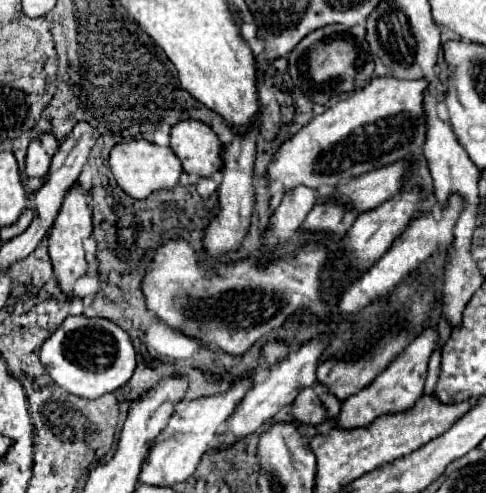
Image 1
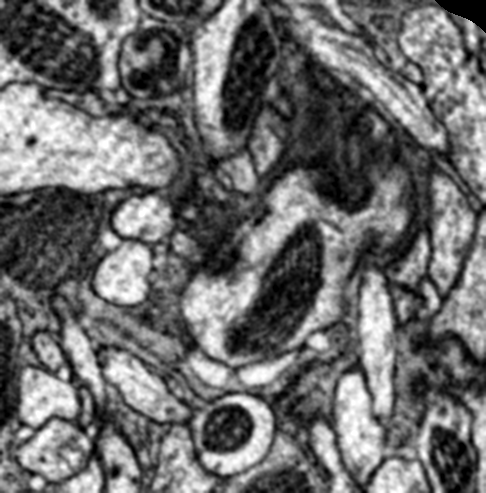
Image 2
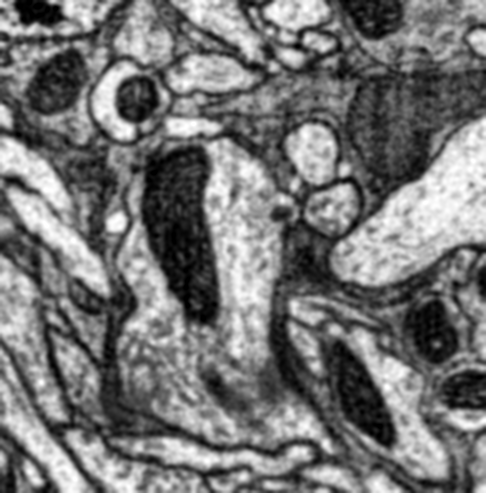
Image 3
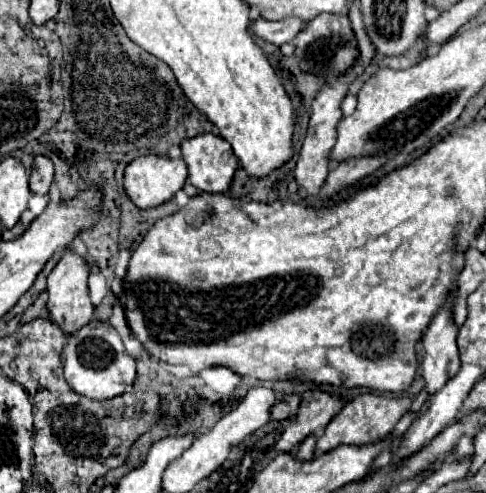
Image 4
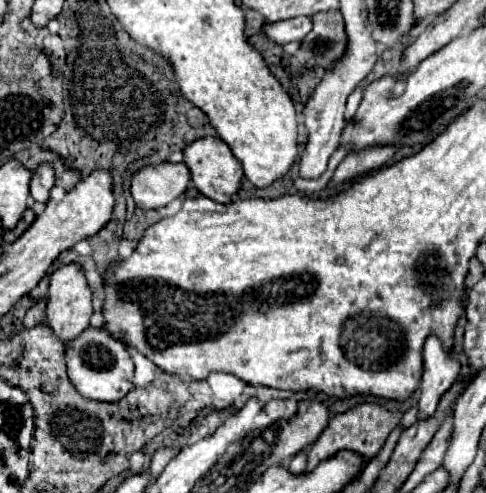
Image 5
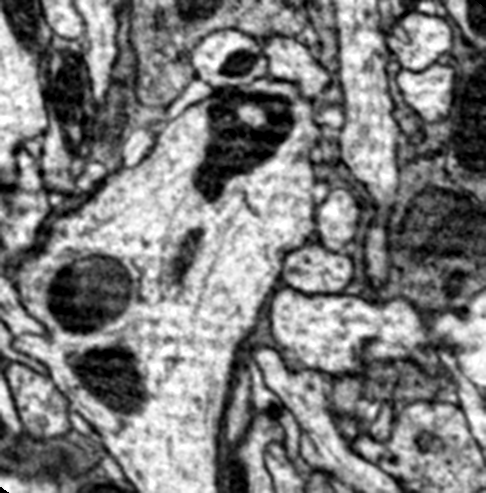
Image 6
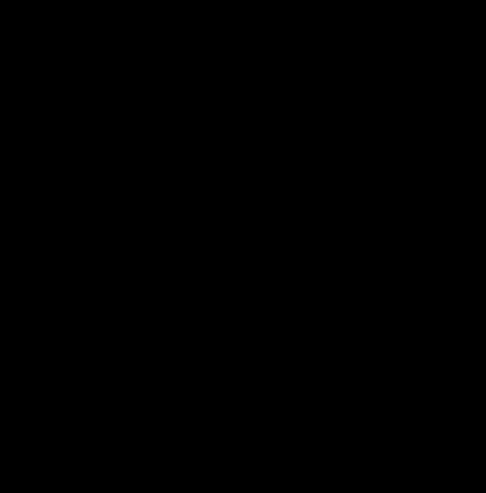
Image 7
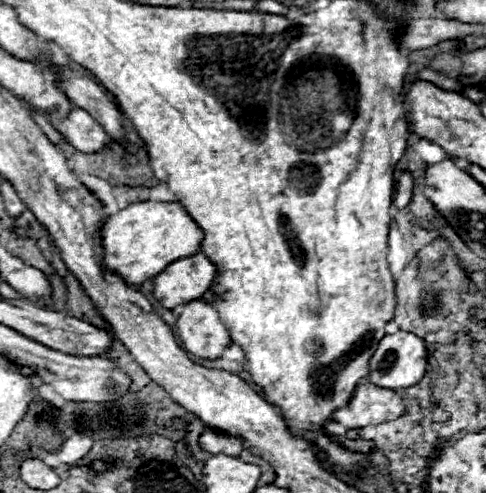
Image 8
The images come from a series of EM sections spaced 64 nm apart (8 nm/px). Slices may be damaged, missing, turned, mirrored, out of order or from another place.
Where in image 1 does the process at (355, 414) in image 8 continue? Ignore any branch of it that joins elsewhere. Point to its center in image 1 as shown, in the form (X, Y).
(74, 222)

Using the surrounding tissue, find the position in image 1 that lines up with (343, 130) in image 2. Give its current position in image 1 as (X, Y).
(397, 250)

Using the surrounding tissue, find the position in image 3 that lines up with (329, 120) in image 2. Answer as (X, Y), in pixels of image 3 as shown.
(258, 398)

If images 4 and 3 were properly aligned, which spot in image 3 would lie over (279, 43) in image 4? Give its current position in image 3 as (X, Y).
(447, 280)

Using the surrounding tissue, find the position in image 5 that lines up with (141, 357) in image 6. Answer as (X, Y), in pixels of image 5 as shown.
(393, 261)

